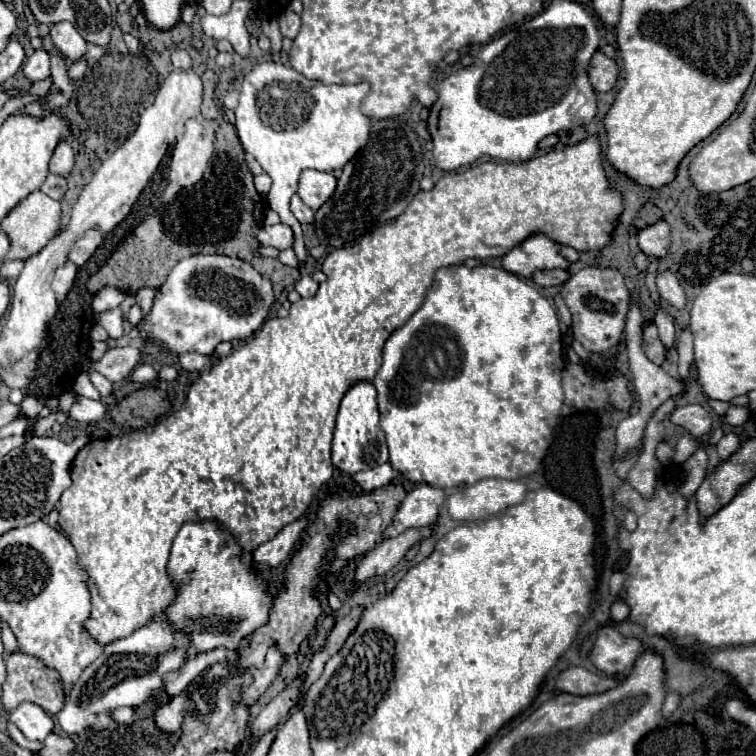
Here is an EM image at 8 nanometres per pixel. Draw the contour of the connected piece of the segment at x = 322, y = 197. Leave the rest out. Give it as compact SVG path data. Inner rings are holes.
M308 169L300 175L298 195L314 211L318 211L332 197L334 189L336 189L336 177L332 173Z

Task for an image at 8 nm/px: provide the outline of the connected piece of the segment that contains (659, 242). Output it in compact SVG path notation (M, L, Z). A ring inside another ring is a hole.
M660 219L658 223L642 229L638 235L638 245L650 257L666 257L670 249L670 225Z

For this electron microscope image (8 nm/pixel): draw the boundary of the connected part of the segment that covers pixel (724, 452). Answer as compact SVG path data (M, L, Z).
M726 433L726 435L718 441L718 445L716 445L718 455L720 455L722 461L726 461L732 453L736 453L738 447L740 447L740 443L738 443L738 437L736 437L734 433Z

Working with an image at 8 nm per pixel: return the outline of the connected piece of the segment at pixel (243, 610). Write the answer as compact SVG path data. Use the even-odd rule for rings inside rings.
M186 523L172 545L170 563L172 579L178 583L178 597L166 609L168 621L182 631L192 633L188 655L212 651L216 647L236 649L244 635L264 625L272 607L272 597L266 593L266 581L252 569L250 561L242 559L236 541L222 533L216 523Z

